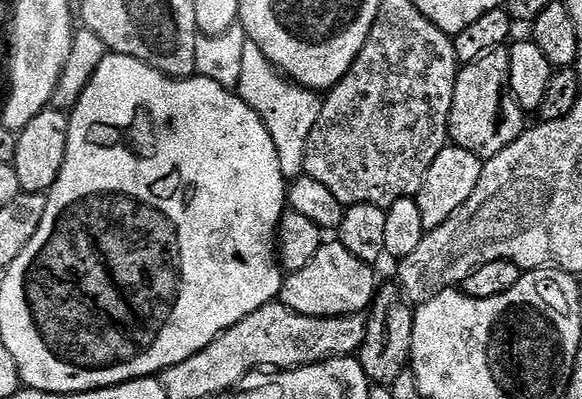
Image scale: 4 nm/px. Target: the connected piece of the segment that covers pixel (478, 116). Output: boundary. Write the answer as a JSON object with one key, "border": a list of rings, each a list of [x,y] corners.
{"border":[[[507,47],[495,48],[472,64],[465,64],[456,73],[456,89],[452,99],[452,109],[448,119],[448,135],[451,143],[462,150],[470,150],[474,155],[487,158],[497,156],[506,146],[510,146],[526,130],[526,113],[518,106],[510,86],[510,58]]]}

